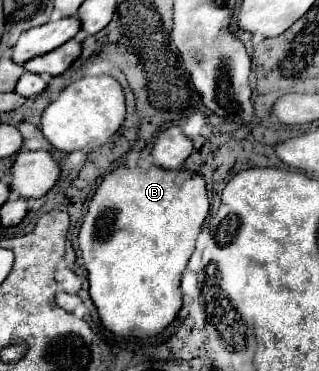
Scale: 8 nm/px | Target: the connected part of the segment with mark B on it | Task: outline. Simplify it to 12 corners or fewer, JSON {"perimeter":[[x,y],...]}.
{"perimeter":[[119,167],[81,225],[107,331],[177,319],[209,197],[187,169]]}

